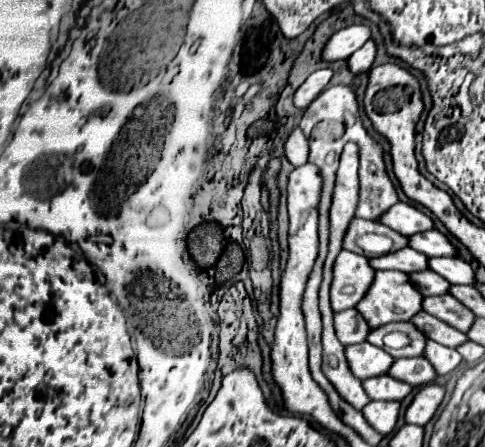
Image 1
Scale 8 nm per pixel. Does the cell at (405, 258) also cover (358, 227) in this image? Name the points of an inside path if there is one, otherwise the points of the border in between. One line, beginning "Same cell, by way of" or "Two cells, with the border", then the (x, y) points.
Two cells, with the border (369, 259), (374, 259), (374, 257), (381, 257), (382, 255), (393, 253), (394, 250), (405, 249), (409, 246)

